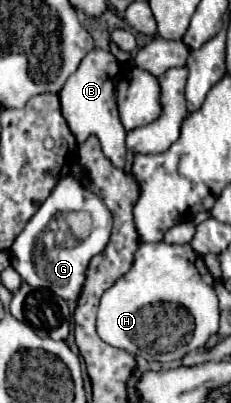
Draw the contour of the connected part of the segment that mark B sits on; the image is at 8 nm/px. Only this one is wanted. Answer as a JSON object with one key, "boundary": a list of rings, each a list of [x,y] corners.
{"boundary":[[[92,49],[66,81],[62,91],[58,93],[62,103],[62,115],[68,117],[68,127],[78,139],[78,143],[84,143],[90,135],[96,135],[102,143],[104,155],[116,165],[124,165],[126,157],[126,133],[120,123],[118,111],[116,111],[116,85],[120,81],[120,63],[110,51]]]}

